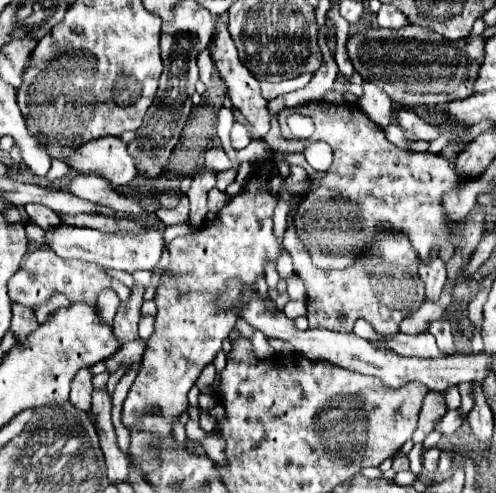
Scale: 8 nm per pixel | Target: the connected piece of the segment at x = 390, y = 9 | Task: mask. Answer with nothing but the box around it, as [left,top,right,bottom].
[378,4,408,28]

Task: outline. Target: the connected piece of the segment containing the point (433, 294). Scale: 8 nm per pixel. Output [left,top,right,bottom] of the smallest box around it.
[420,256,446,300]

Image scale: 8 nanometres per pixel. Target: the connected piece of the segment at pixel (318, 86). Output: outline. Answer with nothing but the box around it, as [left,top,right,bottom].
[268,20,338,114]

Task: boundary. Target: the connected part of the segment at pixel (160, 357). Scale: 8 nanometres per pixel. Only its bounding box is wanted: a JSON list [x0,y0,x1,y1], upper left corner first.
[122,164,280,472]

